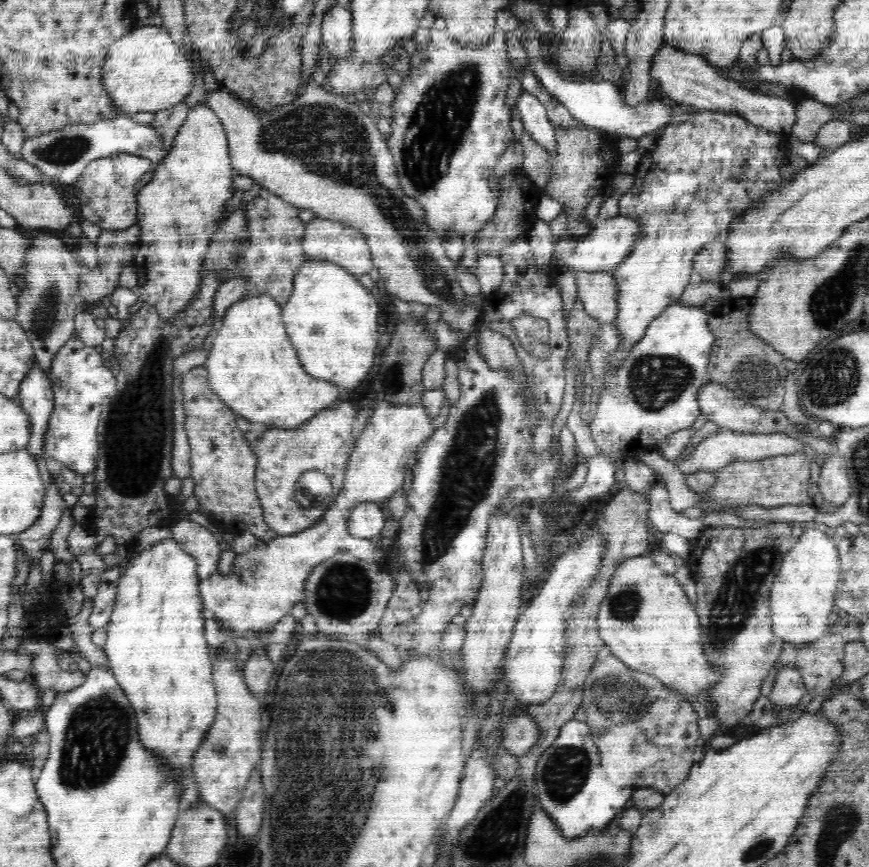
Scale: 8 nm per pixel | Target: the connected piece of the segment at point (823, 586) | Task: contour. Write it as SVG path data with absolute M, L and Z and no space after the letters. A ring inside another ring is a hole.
M805 529L794 546L786 553L780 570L773 580L769 602L774 636L781 638L786 644L794 644L797 650L823 637L829 628L828 616L832 614L835 607L840 579L841 560L837 551L836 538L826 535L820 529Z

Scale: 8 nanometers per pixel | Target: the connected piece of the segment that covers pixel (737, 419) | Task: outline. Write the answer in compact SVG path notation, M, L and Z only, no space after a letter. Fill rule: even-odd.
M706 381L698 390L697 398L701 414L707 420L716 423L721 430L731 430L741 433L770 434L775 432L789 432L792 427L791 421L782 410L766 410L748 404L738 399L726 386L716 381Z

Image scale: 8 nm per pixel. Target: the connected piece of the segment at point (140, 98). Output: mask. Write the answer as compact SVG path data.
M145 25L143 27L133 28L128 34L125 34L122 36L121 39L118 39L113 45L109 46L109 49L107 50L104 64L102 65L102 84L104 85L104 88L106 89L106 92L108 93L108 96L110 97L110 100L112 102L112 105L116 107L116 110L118 110L120 113L125 113L126 115L133 115L140 112L150 112L150 113L156 113L160 112L162 110L166 110L166 108L174 108L176 104L182 104L181 100L186 99L188 97L188 94L190 93L190 90L193 89L194 86L194 78L195 74L198 72L198 63L196 59L196 54L194 54L191 45L189 45L189 51L186 51L185 48L181 48L178 44L176 44L171 38L170 33L166 32L166 29L157 26L151 26L151 25Z

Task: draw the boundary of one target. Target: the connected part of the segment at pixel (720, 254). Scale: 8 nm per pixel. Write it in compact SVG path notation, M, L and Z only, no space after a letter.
M712 241L698 252L693 261L694 272L700 274L702 282L716 283L724 276L726 265L729 265L729 253L726 252L725 244L721 241Z

